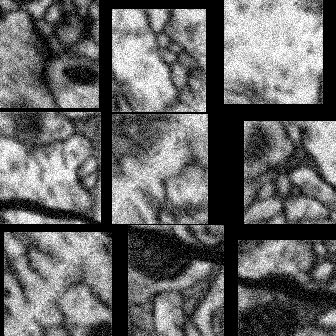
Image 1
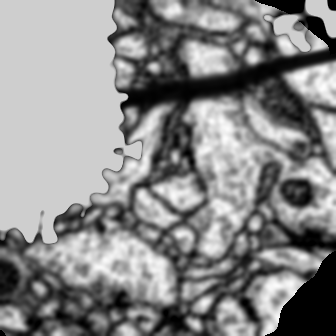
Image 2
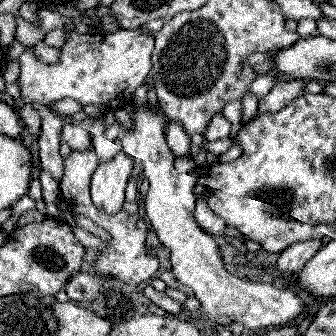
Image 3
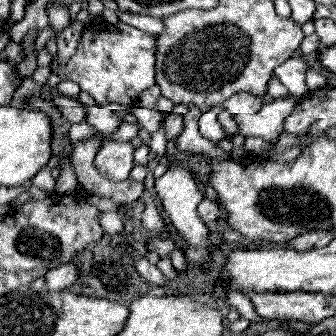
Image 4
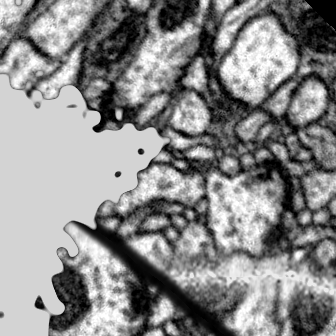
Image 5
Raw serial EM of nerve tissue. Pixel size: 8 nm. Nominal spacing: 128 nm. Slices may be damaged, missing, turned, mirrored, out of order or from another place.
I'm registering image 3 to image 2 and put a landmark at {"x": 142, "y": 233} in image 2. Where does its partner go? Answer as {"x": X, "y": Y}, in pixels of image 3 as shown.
{"x": 92, "y": 106}

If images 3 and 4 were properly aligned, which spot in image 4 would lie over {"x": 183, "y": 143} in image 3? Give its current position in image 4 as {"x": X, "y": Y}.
{"x": 221, "y": 137}

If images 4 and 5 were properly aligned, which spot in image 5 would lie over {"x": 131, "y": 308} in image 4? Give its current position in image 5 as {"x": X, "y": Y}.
{"x": 62, "y": 53}

